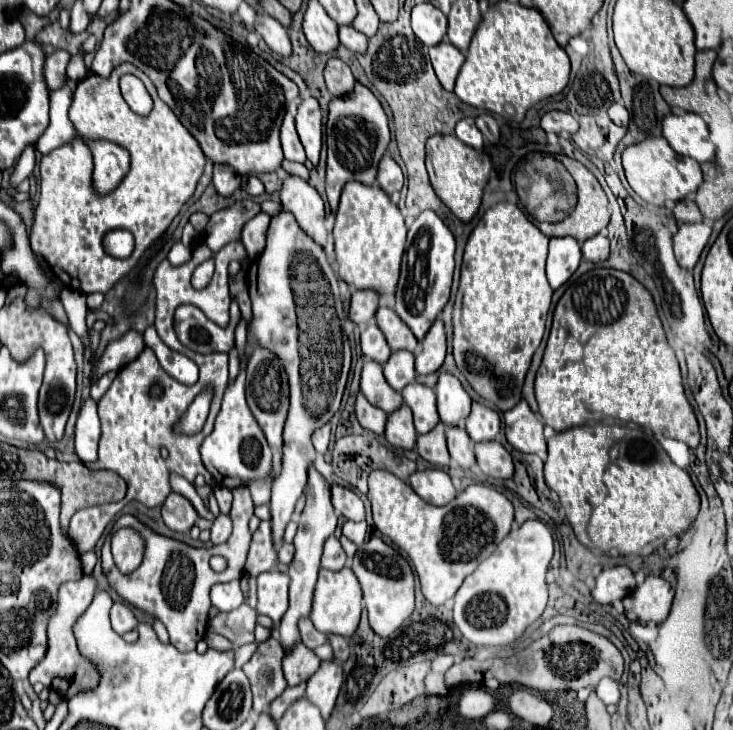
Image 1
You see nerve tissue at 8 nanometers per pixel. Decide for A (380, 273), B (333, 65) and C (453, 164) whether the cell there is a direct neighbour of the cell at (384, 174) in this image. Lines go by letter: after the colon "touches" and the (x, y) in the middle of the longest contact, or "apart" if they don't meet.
A: touches (381, 189)
B: apart
C: apart

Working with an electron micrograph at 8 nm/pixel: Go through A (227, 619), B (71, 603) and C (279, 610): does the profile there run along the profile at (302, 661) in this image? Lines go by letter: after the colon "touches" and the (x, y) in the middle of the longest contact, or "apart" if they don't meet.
A: apart
B: apart
C: apart

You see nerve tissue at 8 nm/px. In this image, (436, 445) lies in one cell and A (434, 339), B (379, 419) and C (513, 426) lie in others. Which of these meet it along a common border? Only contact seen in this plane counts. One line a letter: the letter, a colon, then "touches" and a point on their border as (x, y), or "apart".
A: apart
B: apart
C: apart

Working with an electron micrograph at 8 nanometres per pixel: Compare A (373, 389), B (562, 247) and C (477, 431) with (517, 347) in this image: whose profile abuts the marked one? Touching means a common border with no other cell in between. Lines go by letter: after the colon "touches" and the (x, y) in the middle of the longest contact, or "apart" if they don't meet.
A: apart
B: touches (546, 265)
C: touches (486, 403)

